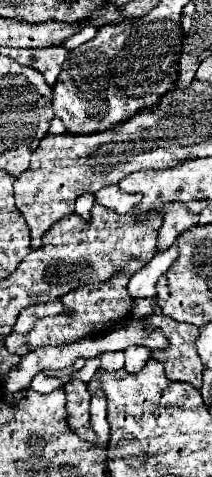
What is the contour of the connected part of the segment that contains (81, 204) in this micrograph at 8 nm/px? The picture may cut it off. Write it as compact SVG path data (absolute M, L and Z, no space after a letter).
M82 194L82 196L76 200L76 212L78 212L78 216L88 218L92 206L94 206L94 196L92 196L92 194Z

